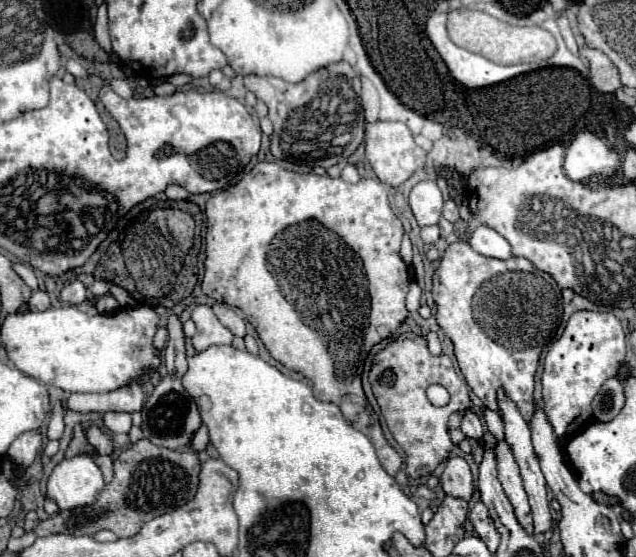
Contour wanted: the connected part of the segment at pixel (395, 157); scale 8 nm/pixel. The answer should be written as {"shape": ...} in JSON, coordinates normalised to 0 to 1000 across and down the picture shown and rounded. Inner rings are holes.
{"shape":[[[591,217],[575,224],[575,285],[597,325],[613,336],[626,336],[638,321],[645,321],[657,303],[667,300],[670,275],[651,257],[651,246],[635,221]]]}

